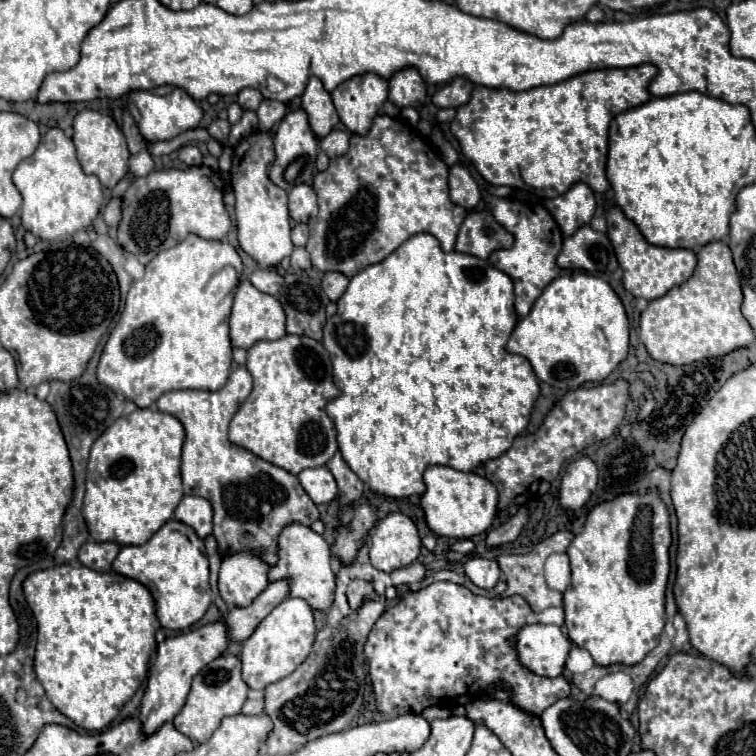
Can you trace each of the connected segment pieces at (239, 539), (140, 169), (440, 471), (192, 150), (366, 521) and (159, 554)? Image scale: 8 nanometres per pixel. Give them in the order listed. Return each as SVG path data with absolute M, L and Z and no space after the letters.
M236 368L224 388L218 392L206 390L174 390L158 398L156 406L176 416L184 430L186 442L182 448L182 482L184 494L202 496L214 506L214 530L222 554L236 554L238 550L258 550L274 566L278 560L278 532L288 522L302 522L310 526L318 520L318 508L302 490L298 478L260 456L234 446L228 440L228 424L238 406L252 390L250 372Z
M142 150L140 154L132 156L128 168L130 168L130 172L134 172L134 176L146 176L146 174L150 174L152 168L154 168L154 162L152 162L150 152L148 150Z
M428 466L424 472L426 492L422 494L422 510L428 528L438 536L472 538L486 532L496 516L498 492L496 486L476 472L460 472L450 466Z
M182 146L178 150L178 158L188 166L200 166L202 164L202 154L196 146Z
M372 506L356 508L356 514L350 520L350 524L338 528L338 536L332 546L332 556L336 558L336 562L350 564L354 560L358 548L366 542L368 530L374 526L374 522L376 522L376 508Z
M180 520L166 522L146 544L122 546L112 568L126 578L138 580L150 590L156 600L156 616L164 628L190 628L206 614L208 606L212 604L204 540Z

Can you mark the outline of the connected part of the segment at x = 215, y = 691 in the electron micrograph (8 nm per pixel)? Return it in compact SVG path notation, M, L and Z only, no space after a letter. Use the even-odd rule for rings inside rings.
M224 654L224 656L216 658L214 662L210 662L204 670L200 670L194 676L188 700L186 700L184 708L174 718L174 726L182 734L186 734L194 744L206 742L212 736L212 732L220 726L222 718L240 714L240 708L244 706L246 694L250 690L248 684L242 680L240 670L242 670L240 658L234 654Z

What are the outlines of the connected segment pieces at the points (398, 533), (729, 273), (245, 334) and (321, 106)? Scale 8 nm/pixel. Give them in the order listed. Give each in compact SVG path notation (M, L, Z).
M392 512L380 520L370 536L372 566L384 572L408 566L420 554L420 534L416 524L402 512Z
M710 242L698 252L694 274L664 296L650 300L640 316L640 340L654 360L668 364L692 364L702 358L724 356L754 342L754 330L740 312L742 290L732 252L724 242Z
M244 278L238 286L238 290L236 290L234 306L232 306L232 314L230 314L230 340L232 340L232 346L248 350L258 340L278 340L286 334L284 324L286 324L286 316L284 316L284 310L280 306L280 302L274 296L260 292L258 288L252 286L250 280Z
M316 76L310 78L310 82L308 82L308 86L306 86L304 94L302 94L302 106L308 112L310 126L312 126L314 134L318 138L324 138L340 122L338 112L336 112L336 108L332 104L330 92L326 92L320 78L316 78Z

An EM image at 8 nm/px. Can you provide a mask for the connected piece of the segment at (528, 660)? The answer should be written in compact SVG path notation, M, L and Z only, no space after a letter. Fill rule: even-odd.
M528 624L518 632L518 656L520 662L534 674L560 676L564 672L568 654L572 650L570 638L560 626Z

